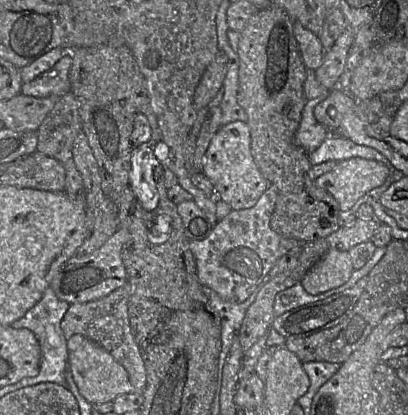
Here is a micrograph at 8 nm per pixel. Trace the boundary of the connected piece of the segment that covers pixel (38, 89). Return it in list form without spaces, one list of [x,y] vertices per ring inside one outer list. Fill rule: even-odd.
[[[71,53],[64,54],[50,70],[28,83],[23,83],[20,94],[37,98],[60,97],[67,94],[70,92],[69,72],[71,66]]]

